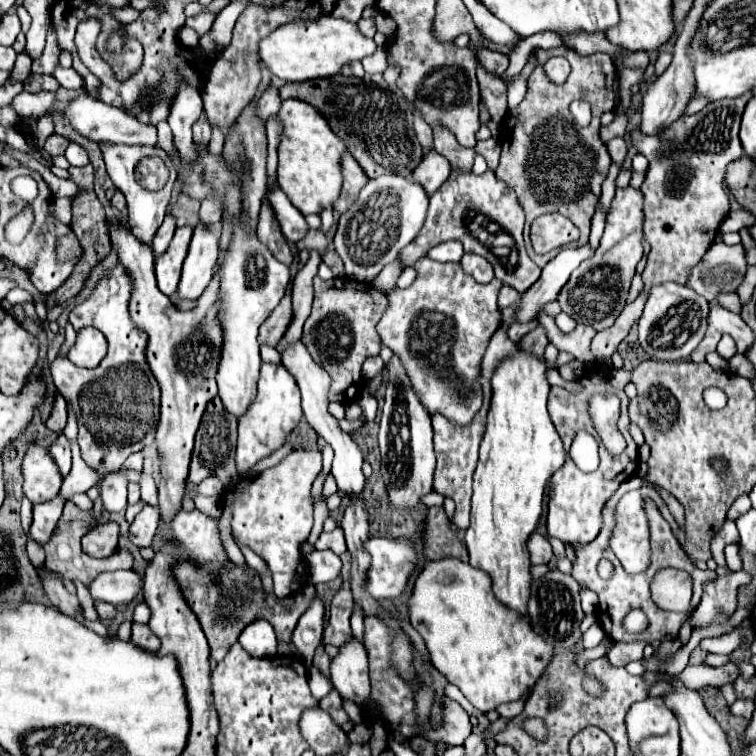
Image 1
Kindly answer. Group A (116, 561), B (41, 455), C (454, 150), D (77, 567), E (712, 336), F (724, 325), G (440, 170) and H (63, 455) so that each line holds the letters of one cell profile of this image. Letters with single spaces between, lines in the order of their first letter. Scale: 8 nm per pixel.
A D
B
C
E F
G
H

